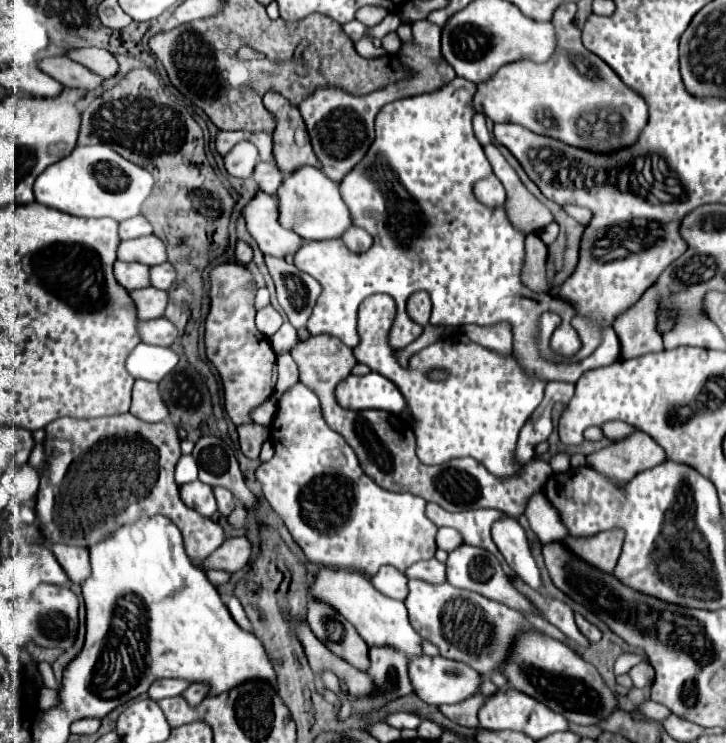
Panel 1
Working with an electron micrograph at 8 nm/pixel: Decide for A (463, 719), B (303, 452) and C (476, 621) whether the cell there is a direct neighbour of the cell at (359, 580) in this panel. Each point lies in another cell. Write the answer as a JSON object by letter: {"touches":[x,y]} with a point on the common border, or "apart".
{"A":"apart","B":{"touches":[347,568]},"C":{"touches":[410,621]}}

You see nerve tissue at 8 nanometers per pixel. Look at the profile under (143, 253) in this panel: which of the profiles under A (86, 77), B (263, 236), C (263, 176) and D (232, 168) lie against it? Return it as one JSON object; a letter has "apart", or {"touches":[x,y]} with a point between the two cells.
{"A":"apart","B":"apart","C":"apart","D":"apart"}

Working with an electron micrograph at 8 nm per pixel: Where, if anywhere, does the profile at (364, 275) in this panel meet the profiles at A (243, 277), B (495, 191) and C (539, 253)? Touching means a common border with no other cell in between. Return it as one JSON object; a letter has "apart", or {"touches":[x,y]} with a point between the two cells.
{"A":"apart","B":{"touches":[479,200]},"C":{"touches":[521,270]}}

